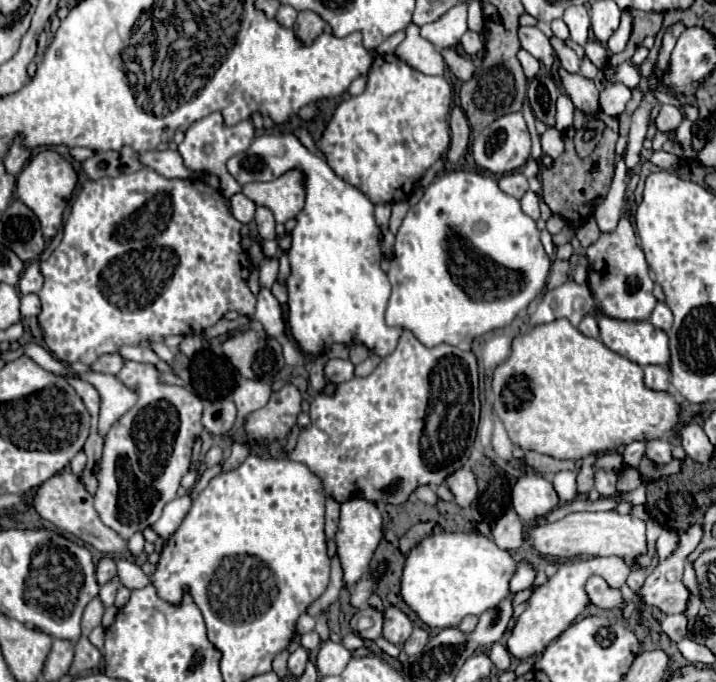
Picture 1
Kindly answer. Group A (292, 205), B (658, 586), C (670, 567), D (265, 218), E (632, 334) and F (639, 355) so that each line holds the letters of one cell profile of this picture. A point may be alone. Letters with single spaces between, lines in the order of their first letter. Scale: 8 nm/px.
A
B C
D
E F

